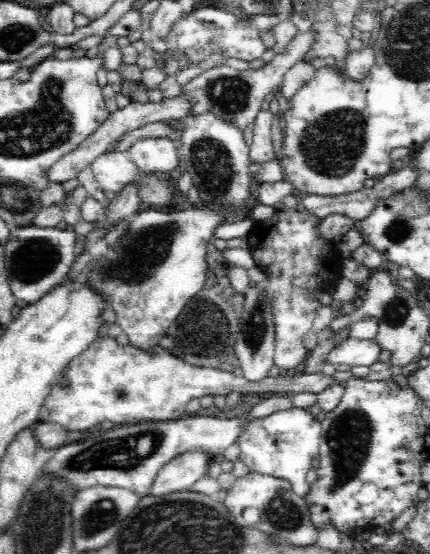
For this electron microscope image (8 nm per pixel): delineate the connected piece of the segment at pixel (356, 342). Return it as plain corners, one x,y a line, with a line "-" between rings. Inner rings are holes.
343,337
333,351
327,355
327,360
331,365
350,365
353,367
362,367
367,371
370,365
377,362
381,346
375,344
375,340
355,339

